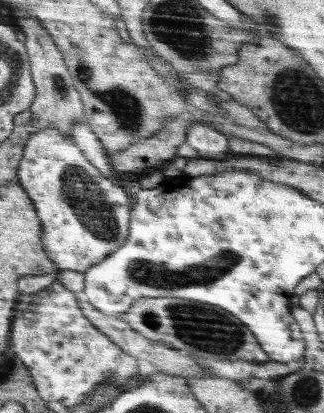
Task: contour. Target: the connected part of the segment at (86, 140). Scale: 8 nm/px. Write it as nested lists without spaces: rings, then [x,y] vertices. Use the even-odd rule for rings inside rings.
[[[86,121],[76,122],[72,126],[72,139],[83,151],[88,161],[97,167],[105,178],[112,178],[111,174],[113,174],[114,168],[111,166],[109,157],[107,157],[107,150],[93,134]]]

